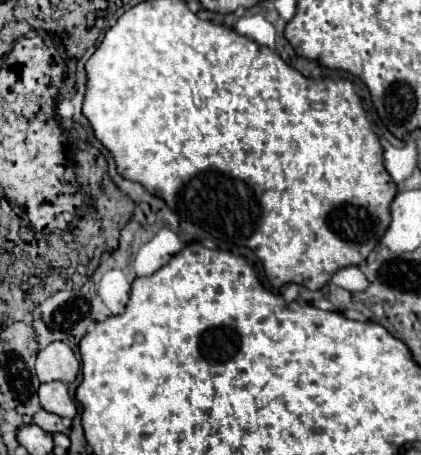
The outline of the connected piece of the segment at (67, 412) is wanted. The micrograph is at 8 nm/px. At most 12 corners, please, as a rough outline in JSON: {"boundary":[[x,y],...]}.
{"boundary":[[63,381],[41,383],[39,403],[59,417],[75,417],[77,407]]}

